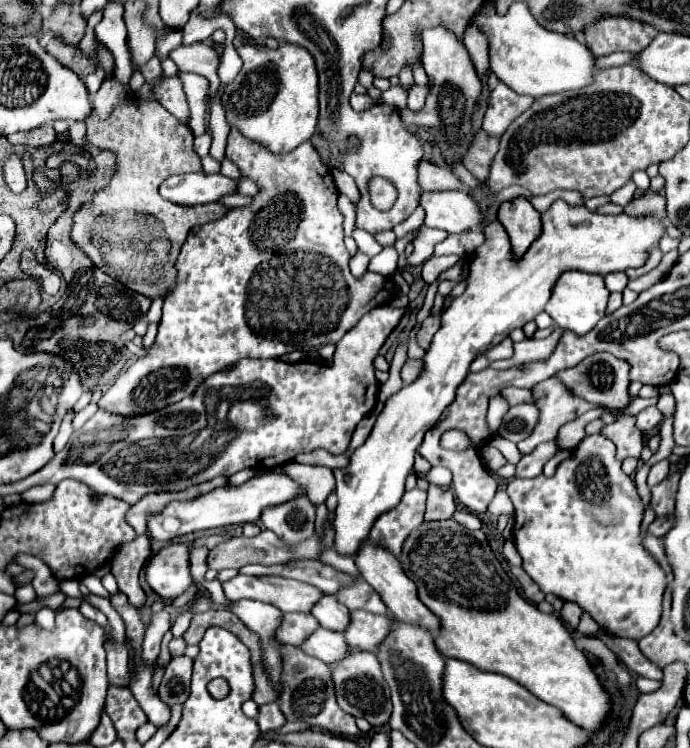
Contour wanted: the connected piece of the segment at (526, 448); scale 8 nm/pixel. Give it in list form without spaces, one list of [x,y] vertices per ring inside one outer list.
[[[555,376],[537,384],[533,388],[533,396],[535,404],[541,410],[541,416],[533,434],[517,444],[521,454],[531,454],[541,442],[553,440],[563,424],[579,418],[581,414],[595,408],[605,408],[597,404],[587,404],[587,400],[579,400],[579,396],[571,396],[571,392],[567,392],[567,388],[563,388],[563,382]]]

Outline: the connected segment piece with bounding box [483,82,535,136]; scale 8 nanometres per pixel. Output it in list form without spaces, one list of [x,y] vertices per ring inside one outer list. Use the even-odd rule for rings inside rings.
[[[499,82],[497,88],[491,92],[489,108],[483,118],[483,130],[489,136],[501,136],[517,116],[531,108],[533,102],[535,102],[533,96],[517,94],[509,86]]]

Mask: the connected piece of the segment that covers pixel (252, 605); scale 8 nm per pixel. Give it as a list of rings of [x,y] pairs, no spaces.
[[[241,600],[235,602],[231,608],[231,612],[235,612],[241,622],[251,628],[253,632],[259,634],[261,638],[261,646],[265,650],[263,660],[267,664],[267,672],[271,676],[271,682],[275,684],[277,690],[281,690],[279,686],[279,676],[281,676],[281,658],[279,658],[279,642],[275,640],[275,630],[281,622],[283,612],[277,610],[271,604],[263,604],[263,602],[253,602],[253,600]]]

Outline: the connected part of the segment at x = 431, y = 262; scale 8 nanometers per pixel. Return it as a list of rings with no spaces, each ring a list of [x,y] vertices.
[[[431,256],[425,264],[423,264],[423,282],[425,284],[433,284],[437,282],[439,274],[453,268],[459,262],[457,256]]]

